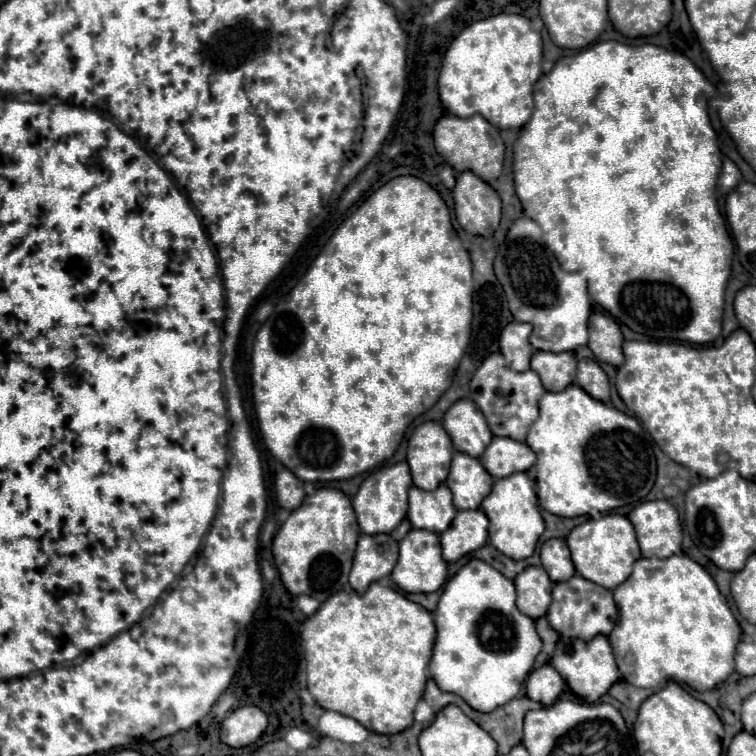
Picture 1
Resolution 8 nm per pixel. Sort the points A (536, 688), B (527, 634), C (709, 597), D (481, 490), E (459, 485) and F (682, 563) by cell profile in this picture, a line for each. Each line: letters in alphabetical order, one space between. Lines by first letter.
A
B
C F
D E

